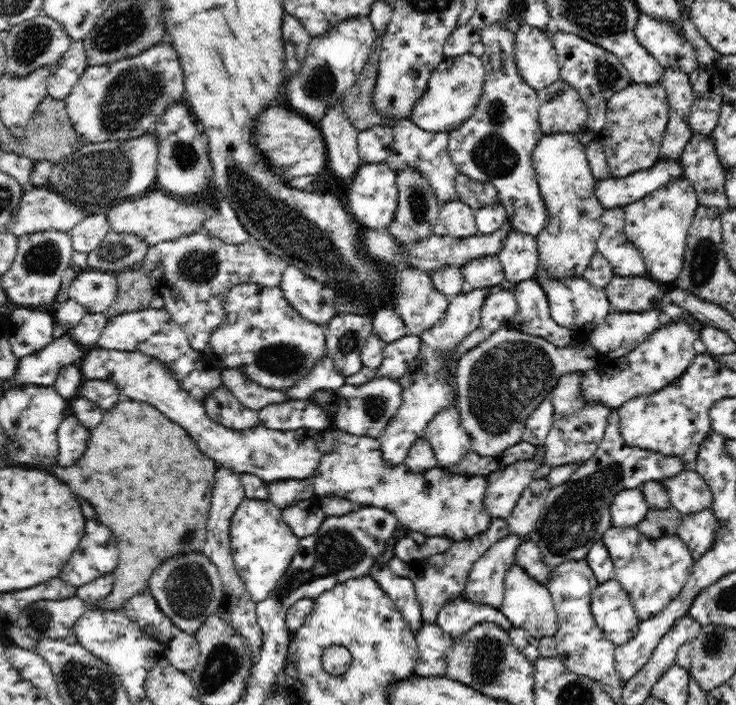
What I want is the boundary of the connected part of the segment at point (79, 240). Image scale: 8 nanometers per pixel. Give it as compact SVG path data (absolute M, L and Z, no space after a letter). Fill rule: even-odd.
M104 213L84 217L68 233L72 237L72 249L78 252L92 252L110 232L110 221Z

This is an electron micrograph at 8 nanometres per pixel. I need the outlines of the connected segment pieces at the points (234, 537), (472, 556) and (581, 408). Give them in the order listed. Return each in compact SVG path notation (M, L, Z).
M248 499L236 510L230 526L230 545L238 575L244 581L251 599L257 603L266 600L276 588L278 580L291 566L294 554L299 550L299 538L282 519L283 510L270 500Z
M462 540L454 541L450 548L442 554L438 554L418 563L412 563L413 573L410 579L414 583L416 596L422 607L422 618L424 623L436 624L436 616L440 608L452 600L458 598L463 592L467 576L473 565L482 557L484 552L490 549L488 540Z
M570 372L560 376L556 388L550 392L554 405L554 424L546 437L545 463L552 468L564 464L582 464L594 456L602 442L611 408L603 404L587 404L581 398L580 372Z

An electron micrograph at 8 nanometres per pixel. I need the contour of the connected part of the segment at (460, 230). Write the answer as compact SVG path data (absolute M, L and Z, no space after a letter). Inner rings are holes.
M458 198L441 205L439 218L448 229L448 234L453 237L460 239L478 233L475 209Z

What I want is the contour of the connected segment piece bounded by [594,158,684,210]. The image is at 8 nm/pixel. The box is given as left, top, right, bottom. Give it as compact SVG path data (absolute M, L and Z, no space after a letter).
M660 159L654 166L639 170L624 177L597 179L595 195L605 210L623 208L636 202L674 179L684 177L683 167L678 162Z

